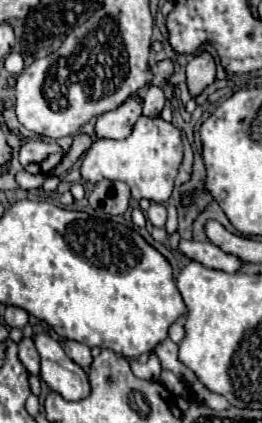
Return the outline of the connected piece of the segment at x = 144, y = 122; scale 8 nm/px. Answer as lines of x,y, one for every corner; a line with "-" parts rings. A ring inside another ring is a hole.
140,115
132,133
126,139
94,139
82,159
82,179
98,183
102,179
124,181
130,187
132,199
148,199
156,203
168,201
184,157
184,145
180,131
162,117

